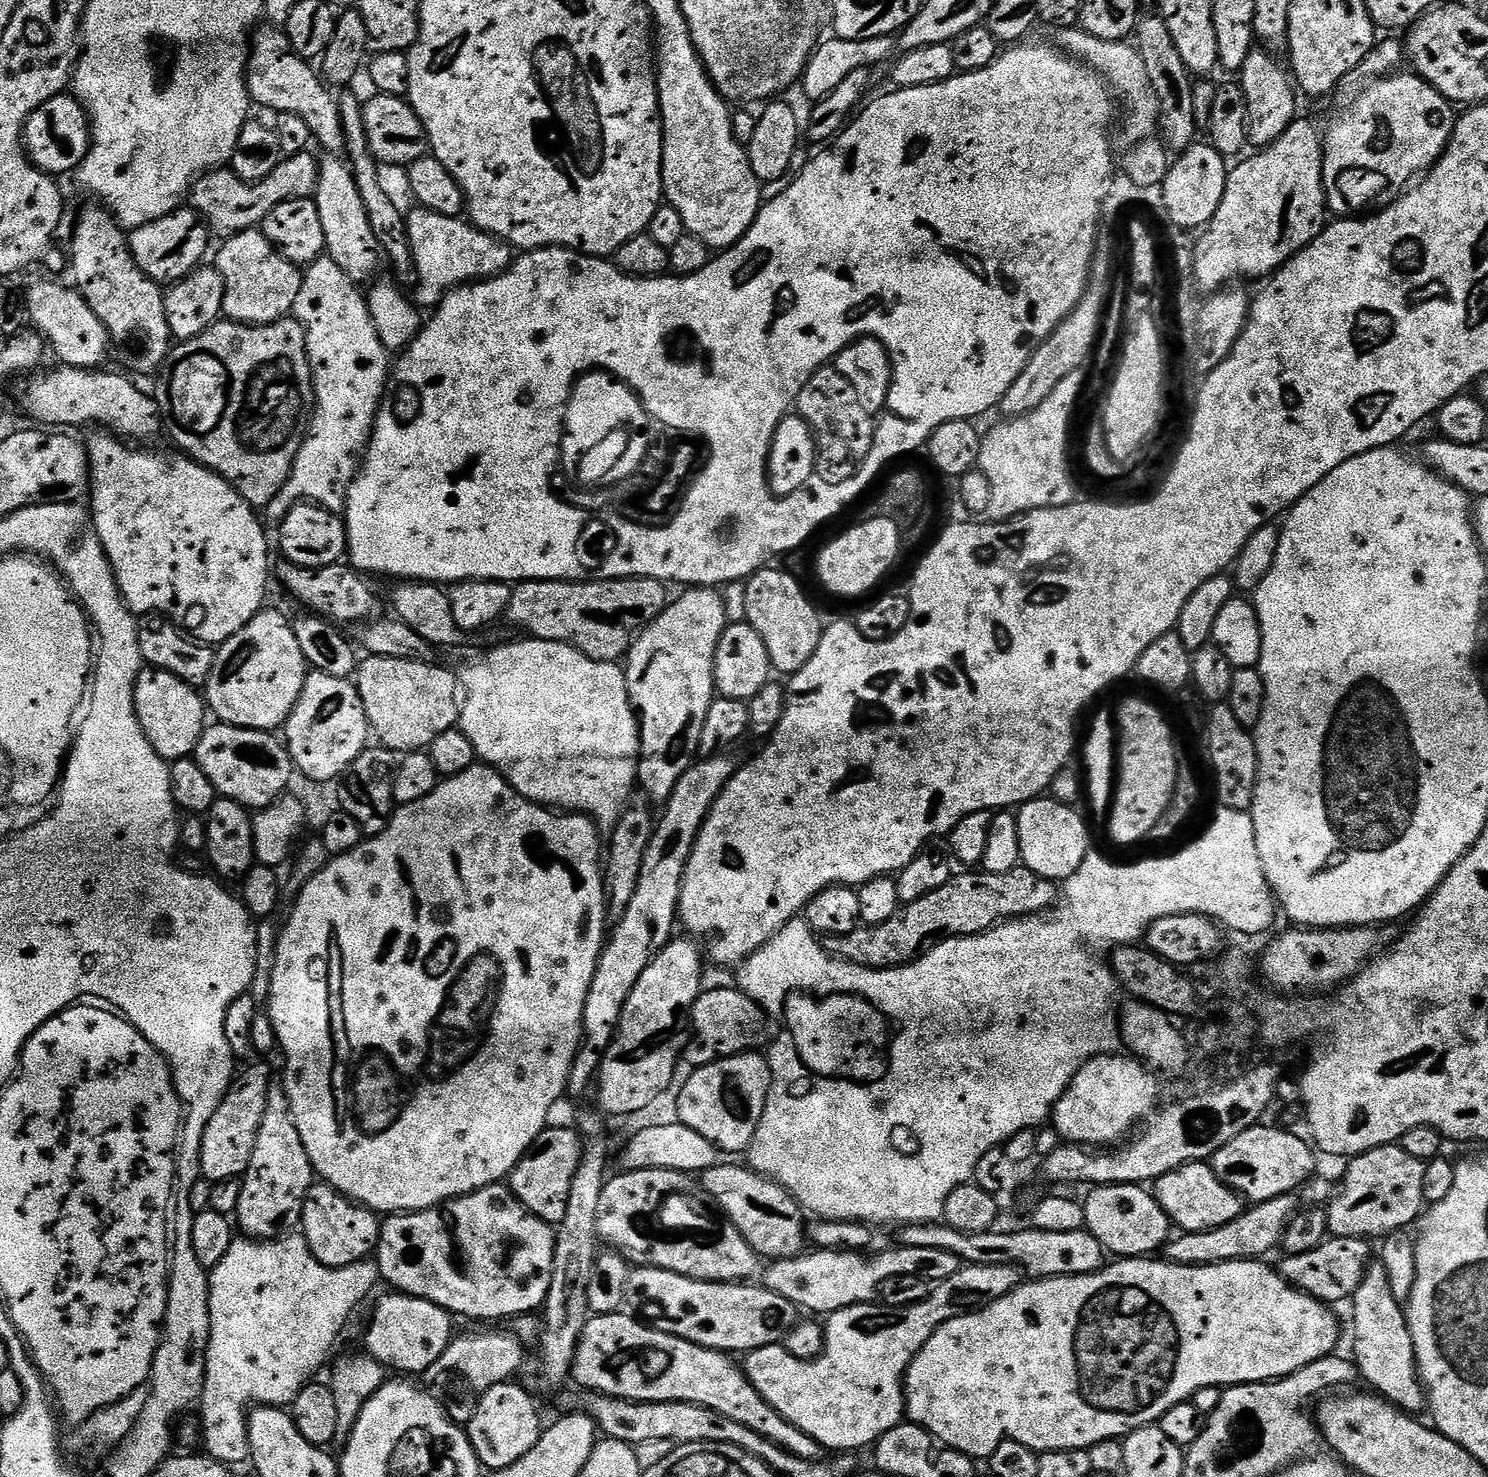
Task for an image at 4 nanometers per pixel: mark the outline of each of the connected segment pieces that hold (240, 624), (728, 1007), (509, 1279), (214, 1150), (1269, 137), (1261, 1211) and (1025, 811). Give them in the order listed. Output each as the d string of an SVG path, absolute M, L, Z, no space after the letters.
M96 434L100 436L92 436L89 440L86 440L86 447L88 450L88 466L90 469L90 519L92 521L93 528L96 529L98 538L102 542L102 546L106 550L108 555L108 561L110 566L114 570L116 575L116 581L120 587L120 592L124 596L124 600L128 603L128 609L137 614L143 614L143 612L156 612L152 614L159 614L161 617L167 618L171 623L179 626L191 639L205 645L205 646L219 646L224 644L234 634L238 634L238 630L242 630L246 627L249 622L259 614L265 607L264 595L268 592L268 536L264 533L264 528L260 525L257 509L253 508L251 504L244 501L243 498L232 488L231 484L227 480L218 475L217 472L212 472L209 468L205 468L203 464L196 463L195 460L189 458L184 454L176 454L180 456L159 456L156 452L143 452L143 447L140 446L129 446L127 443L121 442L117 437L111 434Z
M732 986L732 988L712 988L709 990L704 990L701 992L700 996L697 998L695 1004L692 1006L690 1013L690 1028L691 1028L691 1040L688 1043L688 1047L683 1051L683 1059L687 1061L693 1069L698 1069L703 1066L703 1064L712 1064L716 1059L725 1060L727 1056L738 1056L742 1052L751 1052L753 1050L759 1049L761 1046L759 1044L767 1045L770 1040L770 1032L768 1036L768 1023L770 1023L770 1017L767 1012L764 1011L762 1005L757 1002L754 998L750 998L745 992L741 992L739 987Z
M501 1182L499 1184L491 1184L490 1186L486 1186L485 1188L479 1188L476 1192L471 1192L470 1194L466 1194L465 1196L458 1196L454 1200L448 1200L443 1204L441 1208L427 1208L425 1212L405 1212L403 1214L392 1214L387 1217L380 1225L380 1244L376 1247L374 1253L374 1259L376 1261L376 1265L380 1268L380 1278L381 1281L386 1285L389 1284L389 1289L395 1290L397 1293L403 1294L405 1296L417 1296L418 1298L422 1298L423 1300L429 1300L430 1302L434 1302L440 1308L444 1308L450 1314L455 1314L457 1317L460 1316L469 1316L472 1320L504 1320L507 1321L509 1318L515 1318L518 1316L527 1316L529 1314L535 1313L537 1310L543 1309L544 1301L548 1299L548 1291L550 1290L550 1282L552 1281L552 1267L554 1266L554 1246L556 1245L556 1233L554 1231L553 1225L547 1224L546 1222L542 1222L539 1220L537 1216L534 1214L530 1214L527 1210L522 1206L522 1202L518 1202L518 1198L516 1195L512 1193L511 1188L508 1187L507 1183Z
M256 1064L239 1073L232 1081L226 1098L214 1110L214 1118L204 1131L200 1170L203 1179L211 1182L235 1181L243 1177L254 1154L254 1142L258 1142L258 1130L262 1126L262 1114L266 1114L268 1095L274 1086L272 1072L264 1064Z
M1253 50L1238 73L1239 91L1244 93L1248 107L1248 143L1253 149L1267 148L1292 125L1297 119L1296 96L1298 89L1290 75L1289 69L1284 68L1276 60L1277 57L1268 50Z
M1295 1195L1279 1196L1261 1204L1252 1204L1242 1215L1234 1218L1234 1222L1226 1222L1226 1226L1218 1226L1209 1232L1177 1235L1164 1245L1163 1255L1173 1264L1221 1264L1267 1257L1267 1252L1283 1241L1286 1226L1298 1211L1296 1199Z
M1037 798L1019 805L1015 818L1023 867L1053 882L1063 882L1076 873L1090 851L1088 824L1076 811L1073 805L1060 804L1051 798Z

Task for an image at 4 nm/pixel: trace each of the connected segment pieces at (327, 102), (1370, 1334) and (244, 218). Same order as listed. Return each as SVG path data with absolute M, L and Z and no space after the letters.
M275 26L264 27L251 37L248 54L246 79L253 105L260 107L261 104L264 108L273 108L273 113L285 112L302 118L302 122L310 126L313 141L317 145L320 143L325 148L323 150L325 153L343 153L346 145L342 130L342 114L339 103L334 96L332 100L331 94L328 93L329 85L309 61L302 59L292 49L287 31Z
M1379 1262L1369 1263L1366 1274L1362 1278L1362 1282L1358 1286L1358 1290L1350 1301L1350 1307L1352 1307L1352 1328L1356 1331L1356 1356L1354 1355L1354 1363L1358 1369L1359 1375L1364 1376L1373 1384L1375 1391L1379 1393L1383 1399L1387 1400L1389 1404L1396 1405L1397 1408L1409 1413L1409 1414L1420 1414L1416 1412L1425 1411L1426 1408L1426 1389L1420 1382L1420 1373L1416 1371L1416 1355L1414 1354L1414 1342L1412 1341L1412 1335L1408 1329L1408 1318L1405 1309L1401 1306L1398 1301L1394 1298L1394 1293L1390 1291L1390 1278L1386 1278L1386 1270L1384 1265Z
M306 151L293 156L284 156L270 174L252 183L243 180L233 170L205 172L192 185L190 207L192 211L200 213L204 224L215 235L217 232L220 238L259 229L264 219L270 214L270 210L274 210L274 206L282 206L282 202L291 200L311 200L315 197L320 160L312 155L311 151Z

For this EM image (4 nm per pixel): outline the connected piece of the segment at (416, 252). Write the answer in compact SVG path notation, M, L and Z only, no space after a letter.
M419 206L413 207L406 217L413 266L416 268L414 300L421 309L435 310L452 289L478 280L489 280L492 276L501 276L512 266L512 245L489 232L483 232L467 219L443 216Z

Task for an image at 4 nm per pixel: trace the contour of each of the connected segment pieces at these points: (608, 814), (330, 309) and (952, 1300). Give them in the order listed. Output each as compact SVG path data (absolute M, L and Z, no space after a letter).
M520 638L524 640L516 640L513 644L504 644L501 648L496 648L493 652L488 652L481 658L477 664L472 664L464 673L459 673L459 683L462 685L462 707L459 714L458 727L460 731L466 734L466 738L470 738L470 742L476 747L476 755L483 763L488 767L493 768L495 772L502 779L507 780L509 786L513 788L518 795L525 796L526 799L531 800L534 804L539 804L549 810L563 810L568 814L583 814L590 819L596 821L597 825L601 829L611 830L615 828L616 824L620 820L621 814L625 808L628 807L630 801L633 799L632 787L635 789L638 784L638 761L640 759L640 725L638 723L638 713L635 708L632 707L632 700L628 696L628 678L625 669L621 667L619 663L610 660L595 660L590 658L586 654L582 654L577 648L571 648L568 644L559 644L553 640L538 640L535 638Z
M327 254L303 269L302 286L298 290L298 298L294 302L291 315L302 325L306 334L306 350L312 367L314 407L308 433L304 435L302 446L294 458L294 466L292 473L288 475L286 486L282 486L282 490L269 502L266 509L266 515L273 522L284 520L294 505L305 502L337 514L343 513L348 507L348 491L356 473L360 471L368 444L372 441L376 411L380 409L380 402L390 384L390 352L379 340L365 293L360 293L360 290L361 285L352 280Z
M1013 1264L962 1266L958 1274L939 1281L932 1296L921 1304L891 1312L879 1308L879 1303L869 1302L831 1313L828 1324L823 1325L824 1353L814 1360L794 1358L777 1343L749 1351L742 1368L754 1390L782 1418L794 1422L798 1430L810 1434L826 1450L833 1448L836 1454L852 1454L857 1451L855 1448L875 1445L905 1419L904 1377L933 1334L955 1316L1006 1298L1021 1283L1021 1269Z

